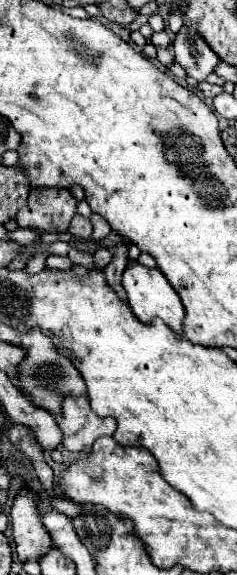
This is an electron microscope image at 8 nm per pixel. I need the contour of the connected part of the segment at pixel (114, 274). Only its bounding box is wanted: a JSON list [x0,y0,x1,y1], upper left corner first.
[104,246,128,302]

